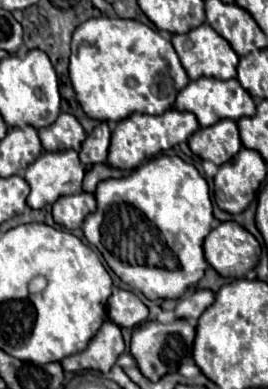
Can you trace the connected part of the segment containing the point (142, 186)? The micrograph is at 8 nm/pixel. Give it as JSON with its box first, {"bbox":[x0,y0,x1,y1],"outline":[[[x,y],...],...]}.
{"bbox":[83,156,213,300],"outline":[[[157,156],[129,176],[109,178],[97,186],[97,210],[85,218],[83,232],[109,268],[149,300],[181,298],[205,270],[203,240],[213,228],[209,186],[195,166],[177,156]]]}

